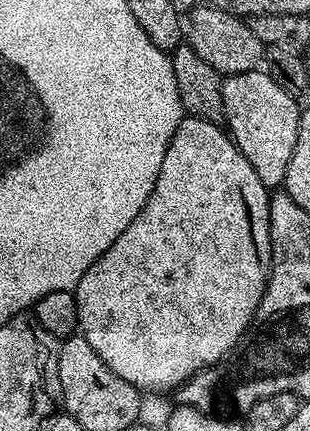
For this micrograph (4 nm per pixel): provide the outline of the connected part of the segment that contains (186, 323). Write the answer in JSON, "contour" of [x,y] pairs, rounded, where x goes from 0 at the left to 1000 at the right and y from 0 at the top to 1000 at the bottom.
{"contour":[[[590,274],[542,336],[542,355],[529,355],[529,383],[516,383],[503,429],[465,485],[452,485],[426,522],[413,522],[413,531],[400,531],[400,541],[387,541],[361,571],[290,617],[284,633],[258,643],[235,673],[252,710],[258,773],[277,784],[284,800],[297,800],[310,819],[323,819],[335,847],[348,847],[348,856],[361,856],[374,875],[400,875],[400,884],[461,912],[535,907],[545,898],[571,903],[639,861],[706,842],[755,812],[781,789],[781,775],[819,742],[845,682],[858,677],[858,645],[871,640],[871,457],[874,445],[845,427],[839,411],[826,411],[826,392],[800,383],[800,364],[774,355],[752,323],[706,288],[674,285],[668,276]]]}

